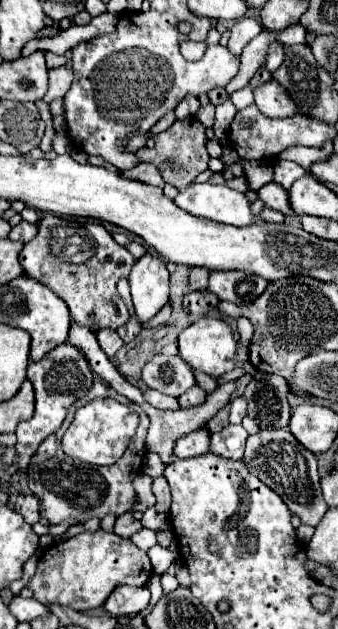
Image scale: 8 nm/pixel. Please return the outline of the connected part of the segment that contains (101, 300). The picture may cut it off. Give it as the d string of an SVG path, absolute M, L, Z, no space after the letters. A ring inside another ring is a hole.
M54 214L44 216L38 222L38 234L20 252L20 266L28 278L58 294L68 304L72 320L80 326L96 332L104 328L116 330L130 318L116 284L120 278L130 276L134 258L98 222L74 222Z

